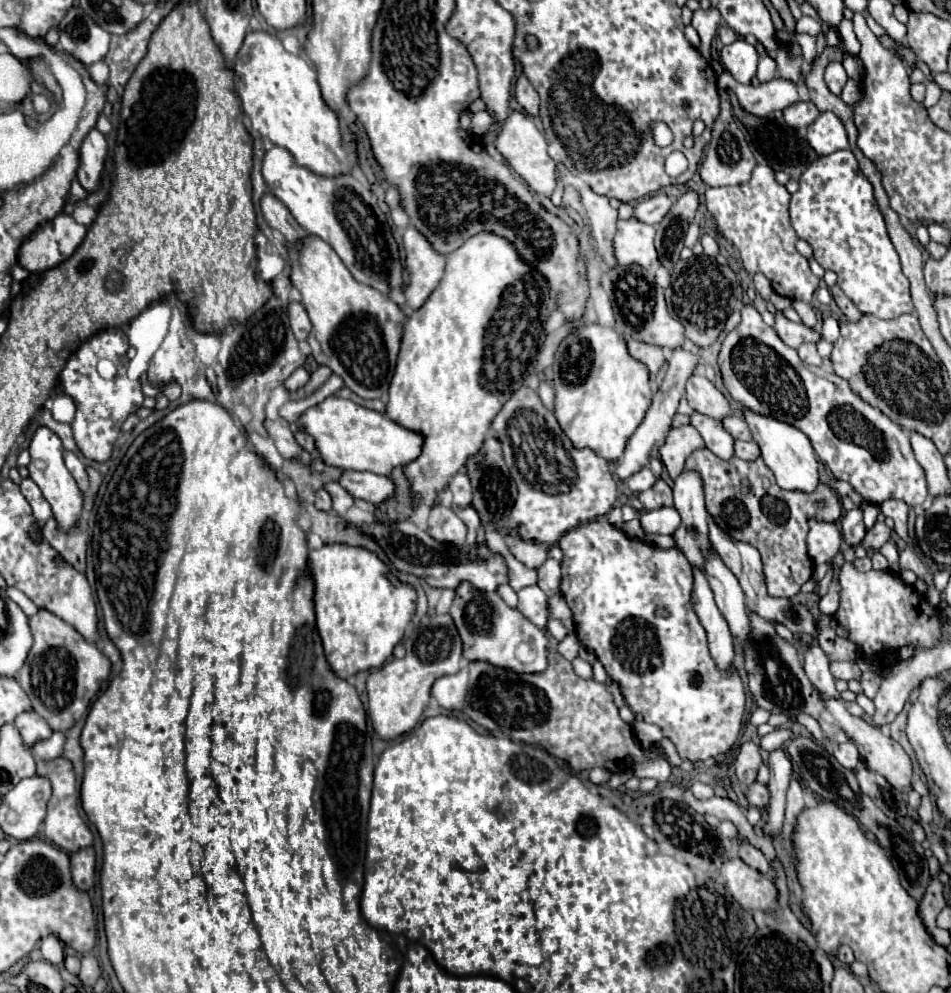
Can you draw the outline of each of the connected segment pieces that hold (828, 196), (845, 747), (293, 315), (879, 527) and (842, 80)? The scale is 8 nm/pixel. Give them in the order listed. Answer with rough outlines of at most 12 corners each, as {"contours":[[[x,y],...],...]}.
{"contours":[[[850,149],[790,201],[798,237],[862,313],[914,311]],[[840,743],[832,755],[846,769],[860,765],[854,743]],[[290,303],[290,327],[298,341],[308,339],[312,323],[300,303]],[[876,521],[862,539],[868,557],[876,555],[888,539],[886,523]],[[828,63],[824,81],[840,95],[848,81],[842,63]]]}

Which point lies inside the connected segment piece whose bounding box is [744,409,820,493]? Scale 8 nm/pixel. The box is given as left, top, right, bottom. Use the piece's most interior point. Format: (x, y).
(787, 451)

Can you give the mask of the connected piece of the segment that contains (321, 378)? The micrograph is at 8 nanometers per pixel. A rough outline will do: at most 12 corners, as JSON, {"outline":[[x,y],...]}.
{"outline":[[320,365],[310,373],[308,385],[318,389],[332,375],[328,367]]}

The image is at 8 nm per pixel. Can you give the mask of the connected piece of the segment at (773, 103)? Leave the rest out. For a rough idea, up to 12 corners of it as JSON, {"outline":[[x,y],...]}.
{"outline":[[728,71],[718,85],[732,89],[740,107],[766,117],[796,103],[798,89],[786,79],[758,87],[738,83]]}

